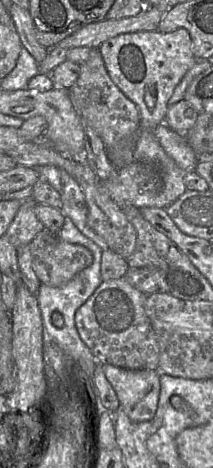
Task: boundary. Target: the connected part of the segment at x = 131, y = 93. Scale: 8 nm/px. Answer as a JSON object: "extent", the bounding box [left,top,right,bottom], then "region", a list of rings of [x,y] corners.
{"extent":[98,28,197,204],"region":[[[184,28],[171,33],[162,33],[159,29],[125,33],[108,39],[98,49],[111,80],[140,111],[141,126],[134,159],[150,164],[159,171],[164,196],[167,203],[172,204],[187,191],[184,182],[186,172],[166,153],[155,135],[155,129],[165,123],[170,107],[169,99],[185,74],[197,62],[190,33]]]}

